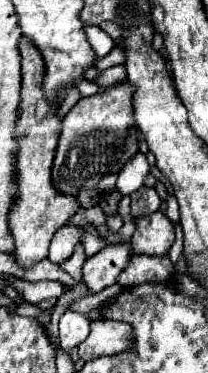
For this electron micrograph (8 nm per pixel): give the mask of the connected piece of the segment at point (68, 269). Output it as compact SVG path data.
M79 243L79 245L75 247L73 255L71 255L69 259L61 261L61 263L59 263L59 267L61 267L65 273L69 273L75 281L81 281L81 269L83 269L85 259L87 259L87 257L85 257L85 249L83 249L83 245Z

